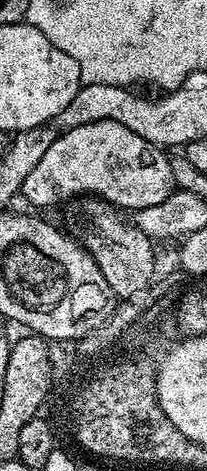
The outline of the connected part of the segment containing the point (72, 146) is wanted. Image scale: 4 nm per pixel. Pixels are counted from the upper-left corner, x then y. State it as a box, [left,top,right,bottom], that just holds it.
[20,120,175,210]

